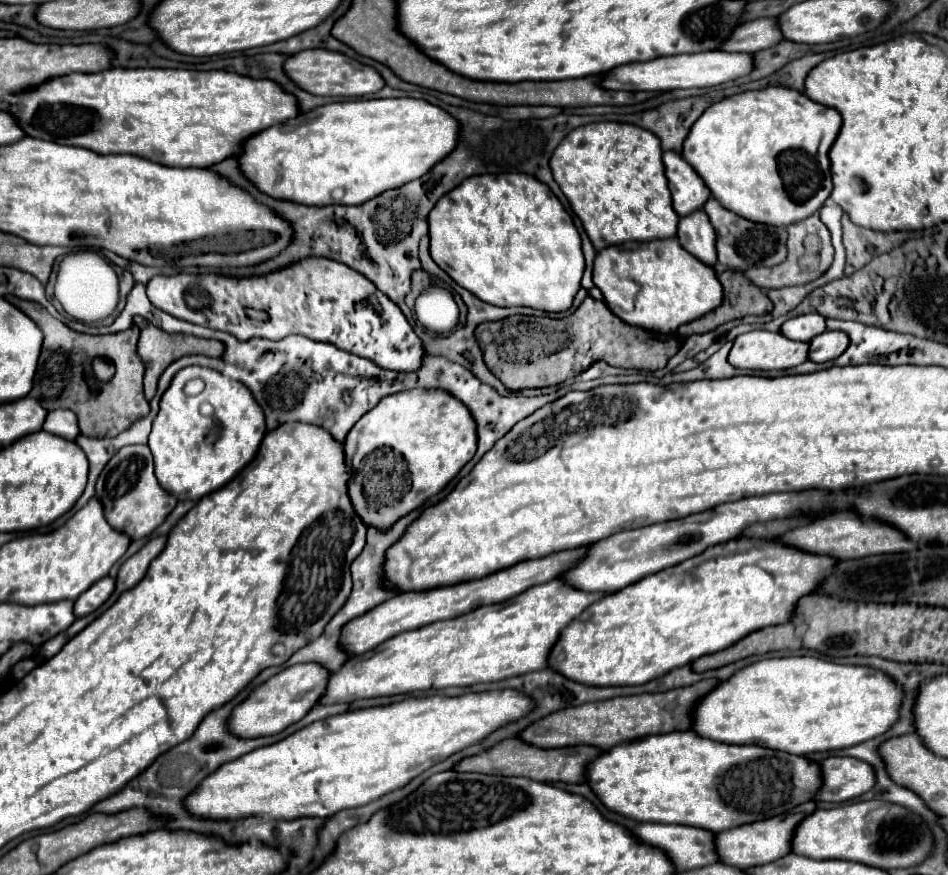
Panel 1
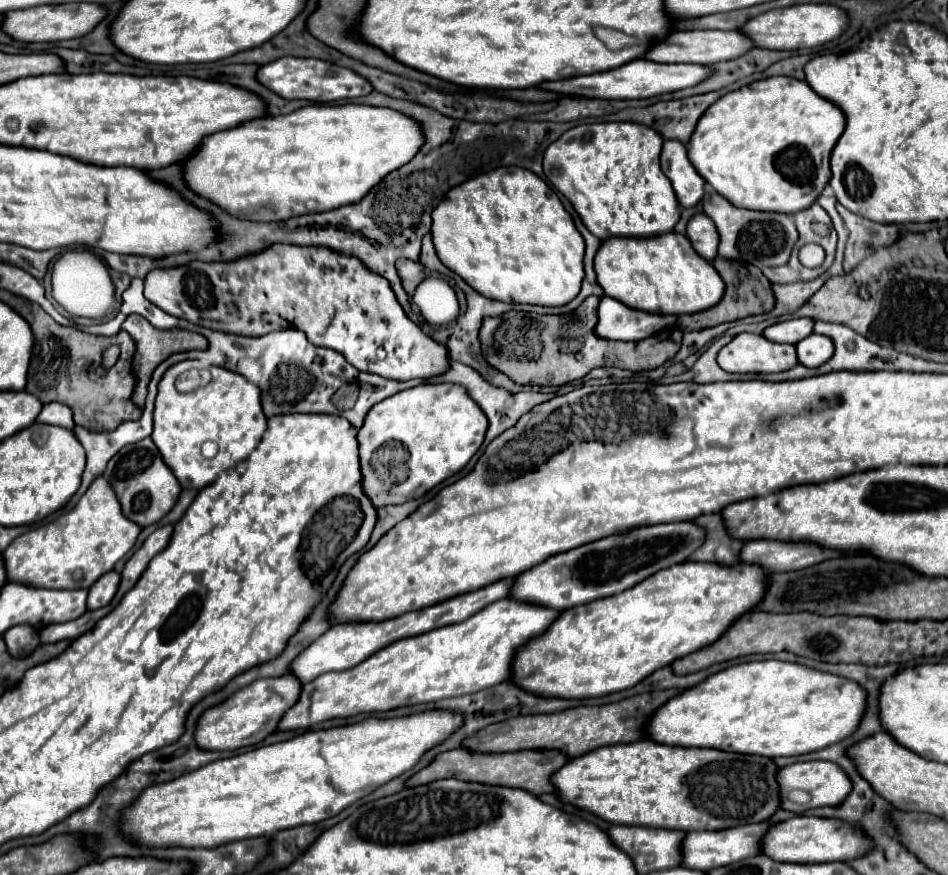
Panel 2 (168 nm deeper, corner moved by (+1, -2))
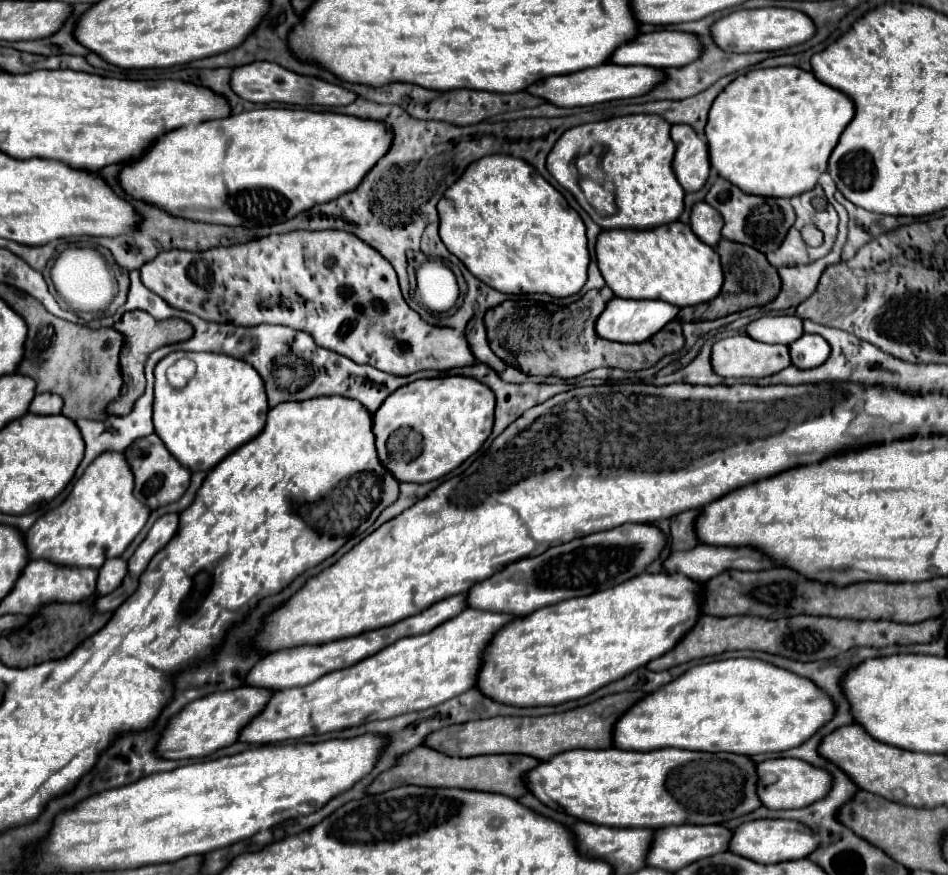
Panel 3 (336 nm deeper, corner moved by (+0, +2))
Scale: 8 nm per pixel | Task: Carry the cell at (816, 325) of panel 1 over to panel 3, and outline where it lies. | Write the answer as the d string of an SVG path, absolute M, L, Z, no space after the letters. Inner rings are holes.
M763 316L747 326L747 334L765 344L791 344L803 336L803 324L797 316Z

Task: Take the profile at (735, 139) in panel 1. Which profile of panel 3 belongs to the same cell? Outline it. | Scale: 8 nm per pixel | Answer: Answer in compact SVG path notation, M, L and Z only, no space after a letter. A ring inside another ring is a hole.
M777 66L753 70L737 76L713 102L705 136L709 142L711 166L721 178L729 178L735 186L761 196L791 198L805 190L811 190L821 172L827 170L827 160L837 146L845 126L855 116L855 104L847 94L819 82L813 72L795 66Z

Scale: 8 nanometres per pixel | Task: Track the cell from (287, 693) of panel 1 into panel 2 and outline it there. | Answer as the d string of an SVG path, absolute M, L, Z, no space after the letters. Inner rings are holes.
M284 674L278 678L264 678L248 684L246 688L232 694L232 698L224 700L220 706L208 708L196 726L196 742L208 750L238 750L244 746L260 744L266 736L276 732L282 716L286 710L298 702L302 690L302 682L292 676Z

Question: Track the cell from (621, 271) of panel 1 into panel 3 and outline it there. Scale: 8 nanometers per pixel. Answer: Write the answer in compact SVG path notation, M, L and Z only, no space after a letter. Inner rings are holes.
M671 222L667 226L659 226L657 230L603 230L597 238L595 246L599 270L607 282L607 286L619 298L629 300L665 300L679 308L693 306L699 302L713 300L723 286L723 270L719 254L701 242L683 222Z

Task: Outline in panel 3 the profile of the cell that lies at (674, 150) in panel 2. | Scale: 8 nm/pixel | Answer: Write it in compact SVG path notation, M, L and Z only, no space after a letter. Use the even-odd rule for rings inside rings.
M675 124L671 128L671 138L677 146L673 168L679 184L685 192L697 192L703 188L709 176L709 148L703 138L691 126Z

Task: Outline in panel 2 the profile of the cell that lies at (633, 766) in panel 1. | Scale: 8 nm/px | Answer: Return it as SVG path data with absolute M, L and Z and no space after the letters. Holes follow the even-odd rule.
M654 740L612 744L592 750L584 756L572 758L560 774L556 774L556 788L564 802L586 808L612 824L636 824L652 828L692 830L726 830L742 824L770 820L782 808L778 766L766 756L736 754L716 748L684 748L658 744Z

